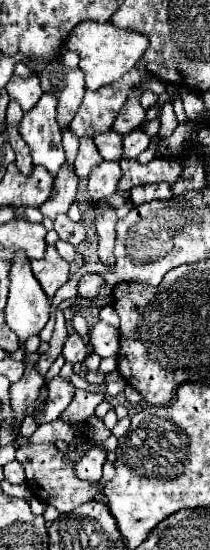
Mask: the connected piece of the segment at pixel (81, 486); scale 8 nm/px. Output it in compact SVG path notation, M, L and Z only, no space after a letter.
M107 437L105 441L79 441L79 443L69 443L69 449L65 453L61 453L55 443L41 443L41 445L21 445L17 447L17 461L21 461L21 465L25 467L27 473L27 487L29 491L45 501L51 503L59 513L69 513L73 511L77 505L81 505L83 501L91 501L99 489L101 489L101 481L91 483L91 481L81 481L75 473L75 465L81 459L81 455L85 455L91 447L99 447L99 449L115 449L117 447L117 437Z

